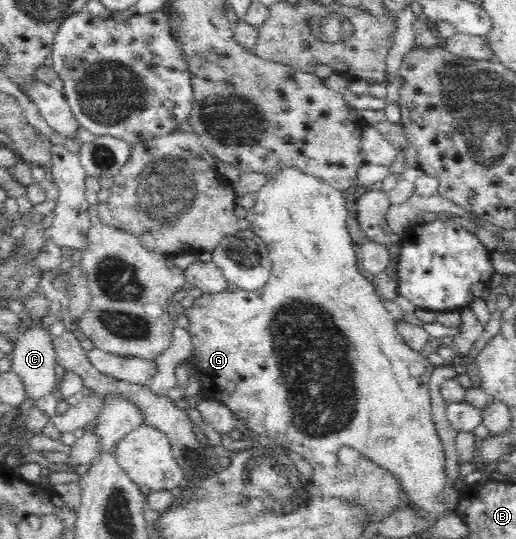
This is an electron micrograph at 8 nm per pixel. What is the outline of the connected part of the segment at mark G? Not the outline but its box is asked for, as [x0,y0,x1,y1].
[180,165,461,517]

